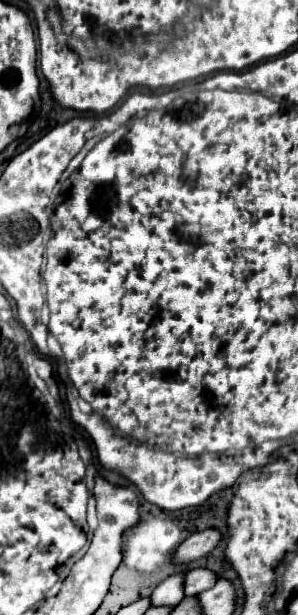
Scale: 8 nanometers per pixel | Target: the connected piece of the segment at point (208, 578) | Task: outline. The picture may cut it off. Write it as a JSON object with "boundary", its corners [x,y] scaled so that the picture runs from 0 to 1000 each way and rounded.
{"boundary":[[[654,924],[621,933],[621,969],[674,966],[681,959],[701,959],[708,950],[728,946],[728,933],[701,924]]]}

